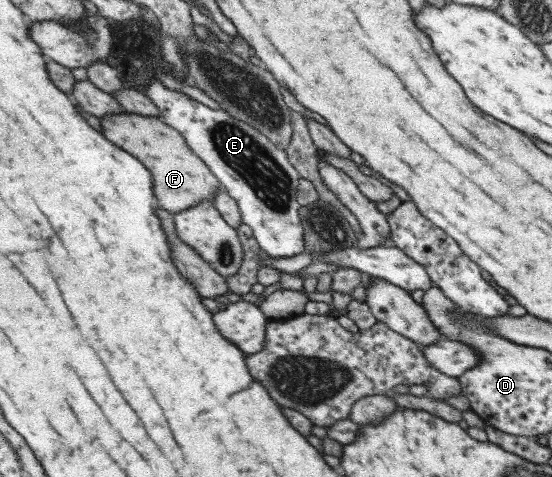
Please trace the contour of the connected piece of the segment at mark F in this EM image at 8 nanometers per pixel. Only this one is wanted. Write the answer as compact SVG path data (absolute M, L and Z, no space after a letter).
M125 112L104 115L98 121L100 133L110 143L133 155L148 169L152 176L152 194L156 199L156 207L168 212L184 211L200 201L212 202L216 191L221 189L220 182L206 164L190 151L182 135L159 118Z

